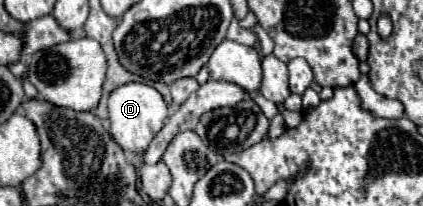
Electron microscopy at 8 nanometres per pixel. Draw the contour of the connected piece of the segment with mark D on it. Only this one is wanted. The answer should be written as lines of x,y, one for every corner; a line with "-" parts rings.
131,83
115,89
109,97
109,131
113,139
129,153
141,155
147,151
151,139
161,131
167,121
167,103
161,93
143,83

